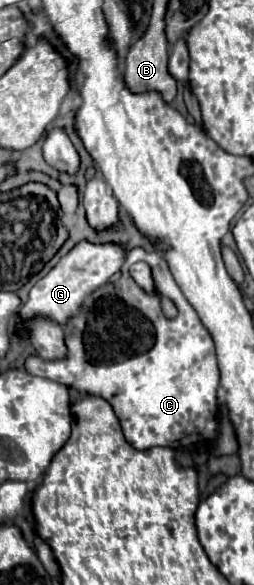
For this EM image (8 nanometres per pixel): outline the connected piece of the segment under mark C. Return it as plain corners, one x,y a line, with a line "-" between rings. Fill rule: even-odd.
133,249
121,267
121,273
123,275
117,281
117,289
115,285
107,283
99,291
101,297
93,301
93,305
83,305
81,313
77,317
71,317
69,323
65,325
65,343
69,349
67,359
45,361
41,357
29,357
25,361
27,371
31,375
59,381
67,387
77,389
79,393
89,393
107,399
121,421
125,439
135,449
149,449
155,445
165,445
171,449
181,449
181,447
191,449
197,445
211,443
211,439
217,435
217,385
219,385
219,367
217,367
213,339
199,321
195,309
189,305
189,301
173,281
161,251
147,253
143,249
-
137,261
145,261
151,265
157,287
155,295
147,295
129,277
129,267
-
161,295
169,297
179,309
179,315
175,319
167,319
163,315
159,303

